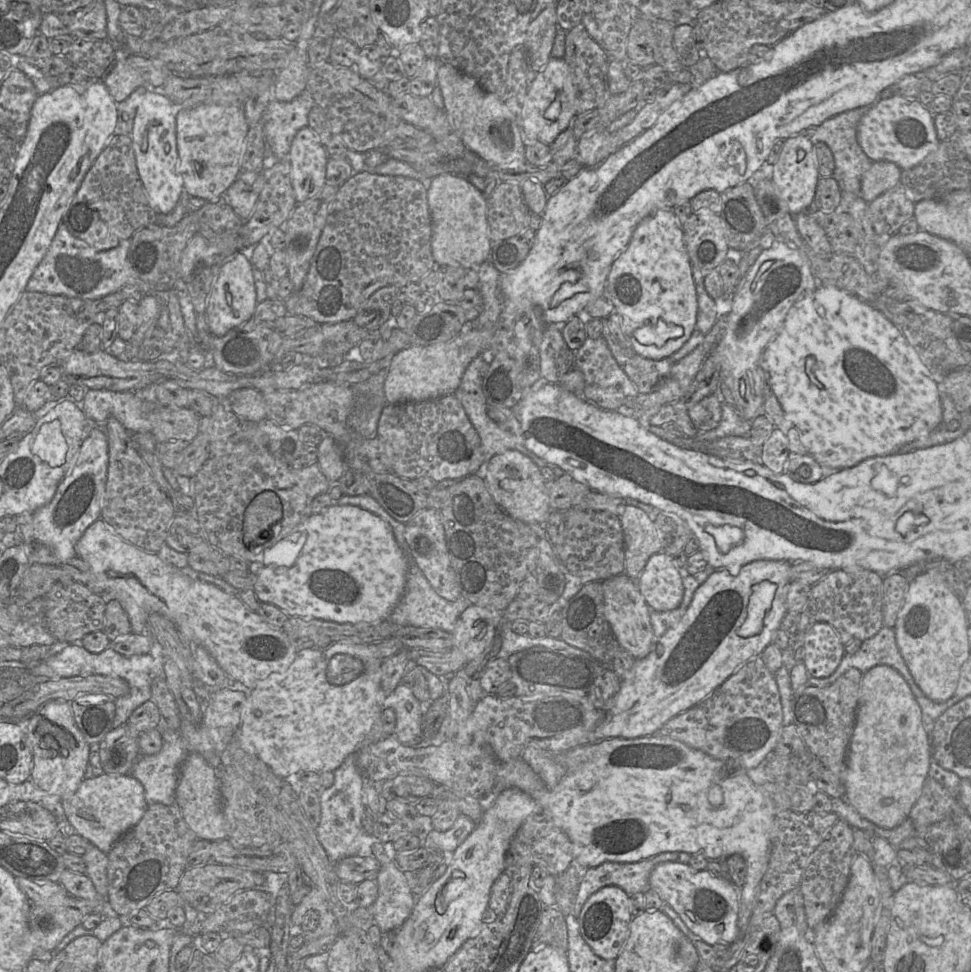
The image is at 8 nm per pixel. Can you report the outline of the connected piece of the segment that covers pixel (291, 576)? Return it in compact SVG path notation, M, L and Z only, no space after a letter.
M333 503L331 506L324 509L318 514L312 513L308 516L302 523L297 525L293 531L286 536L288 540L297 542L297 547L293 552L295 560L290 565L277 565L277 564L254 564L255 566L255 583L253 586L253 591L260 602L268 602L279 609L281 609L288 616L295 616L300 618L316 618L337 623L378 623L386 620L394 607L399 602L405 588L406 577L409 566L409 558L407 556L406 550L403 550L397 543L391 526L382 520L377 515L371 513L366 509L362 509L358 506L353 505L338 505Z

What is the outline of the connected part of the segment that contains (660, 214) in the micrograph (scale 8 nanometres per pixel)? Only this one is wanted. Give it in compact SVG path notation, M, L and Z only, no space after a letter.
M657 210L637 225L627 247L618 255L611 265L607 277L607 292L614 306L614 311L620 316L621 327L626 338L632 345L634 351L640 356L653 360L671 357L689 339L693 331L696 329L697 296L692 275L692 263L685 246L683 229L672 210Z

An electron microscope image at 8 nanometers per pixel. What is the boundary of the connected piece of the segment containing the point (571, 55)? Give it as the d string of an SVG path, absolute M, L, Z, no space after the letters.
M579 24L566 32L563 59L569 65L577 88L577 114L600 107L608 96L607 76L609 59L602 47Z

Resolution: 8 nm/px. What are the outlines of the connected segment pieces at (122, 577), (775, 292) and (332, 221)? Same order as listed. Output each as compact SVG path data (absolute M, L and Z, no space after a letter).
M98 519L86 529L76 544L76 553L91 568L103 589L103 595L106 598L114 598L121 604L128 615L132 632L145 633L148 616L152 613L163 614L175 623L181 634L205 648L228 677L241 682L249 690L271 673L287 670L296 657L297 651L283 629L269 625L238 596L197 579L198 573L189 566L179 569L164 562L157 553L144 551L126 542L102 519Z
M774 241L770 248L760 253L732 292L724 337L719 343L719 362L721 380L732 391L736 399L735 408L744 420L751 422L763 413L765 372L762 368L762 355L765 348L781 329L791 307L817 287L818 281L811 272L806 254L798 251L798 248L790 248L781 242Z
M356 172L341 186L330 203L310 268L301 289L284 304L288 314L303 315L317 324L352 320L359 308L378 289L394 285L399 289L434 271L431 251L432 221L427 200L427 182L403 176Z

